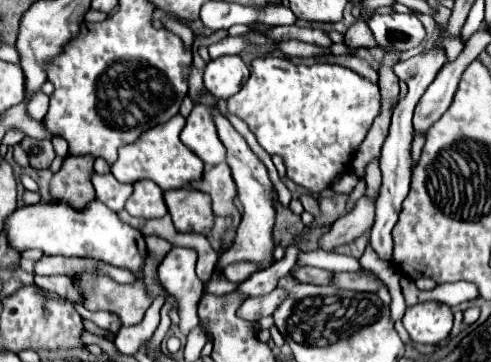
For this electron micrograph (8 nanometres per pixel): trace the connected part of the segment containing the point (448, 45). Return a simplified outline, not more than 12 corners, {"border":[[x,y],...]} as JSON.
{"border":[[442,31],[438,39],[444,43],[448,59],[456,59],[464,49],[462,41],[446,37]]}

